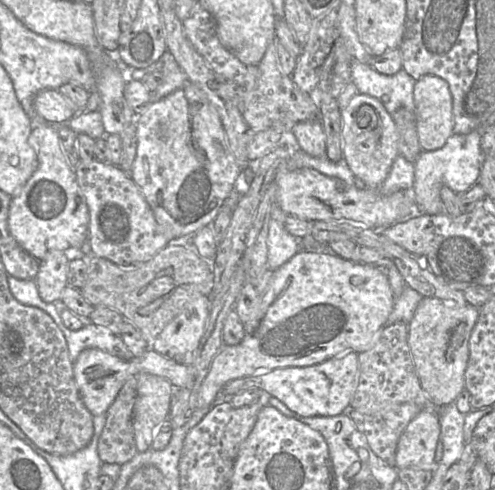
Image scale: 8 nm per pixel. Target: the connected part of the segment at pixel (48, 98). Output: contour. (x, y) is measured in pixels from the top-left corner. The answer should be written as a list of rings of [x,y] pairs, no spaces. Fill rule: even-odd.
[[[57,89],[39,92],[34,98],[33,107],[35,113],[47,123],[65,123],[81,112]]]

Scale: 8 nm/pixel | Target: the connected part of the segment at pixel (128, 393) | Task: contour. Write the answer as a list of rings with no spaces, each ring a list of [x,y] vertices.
[[[130,377],[105,414],[106,422],[97,445],[102,463],[123,465],[138,453],[133,430],[136,390],[137,377]]]

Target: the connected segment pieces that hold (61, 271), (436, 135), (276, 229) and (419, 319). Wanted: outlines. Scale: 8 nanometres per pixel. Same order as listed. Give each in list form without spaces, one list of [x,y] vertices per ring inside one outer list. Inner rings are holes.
[[[64,251],[48,252],[40,261],[35,283],[44,302],[61,304],[61,293],[68,286],[68,264]]]
[[[425,75],[416,80],[413,98],[421,149],[442,148],[453,134],[452,96],[448,83],[440,77]]]
[[[273,203],[267,236],[267,267],[272,271],[300,251],[299,240],[284,227],[285,216],[287,215]]]
[[[423,297],[416,308],[413,318],[407,325],[408,345],[413,357],[416,374],[421,387],[436,407],[445,407],[454,403],[465,389],[464,373],[469,359],[469,339],[478,316],[479,308],[470,304],[456,307],[437,298]]]

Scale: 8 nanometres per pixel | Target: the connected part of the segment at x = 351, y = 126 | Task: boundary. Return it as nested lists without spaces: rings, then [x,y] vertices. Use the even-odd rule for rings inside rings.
[[[357,93],[347,106],[341,110],[341,139],[342,139],[342,159],[346,162],[353,175],[365,183],[366,188],[378,189],[388,176],[398,151],[398,131],[391,114],[387,112],[382,102],[378,99]]]

